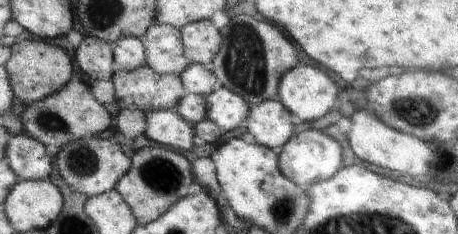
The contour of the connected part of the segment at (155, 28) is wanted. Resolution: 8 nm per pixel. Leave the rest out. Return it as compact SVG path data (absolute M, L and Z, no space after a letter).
M155 22L143 42L146 64L158 74L181 75L192 64L185 57L180 28Z

